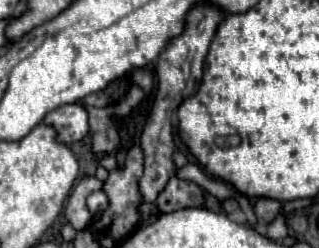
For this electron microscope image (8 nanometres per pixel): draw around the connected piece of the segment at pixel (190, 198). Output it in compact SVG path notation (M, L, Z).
M177 173L171 175L165 189L155 199L155 207L159 209L159 213L171 213L177 209L203 207L203 205L205 205L205 197L201 187L193 181L179 179Z

